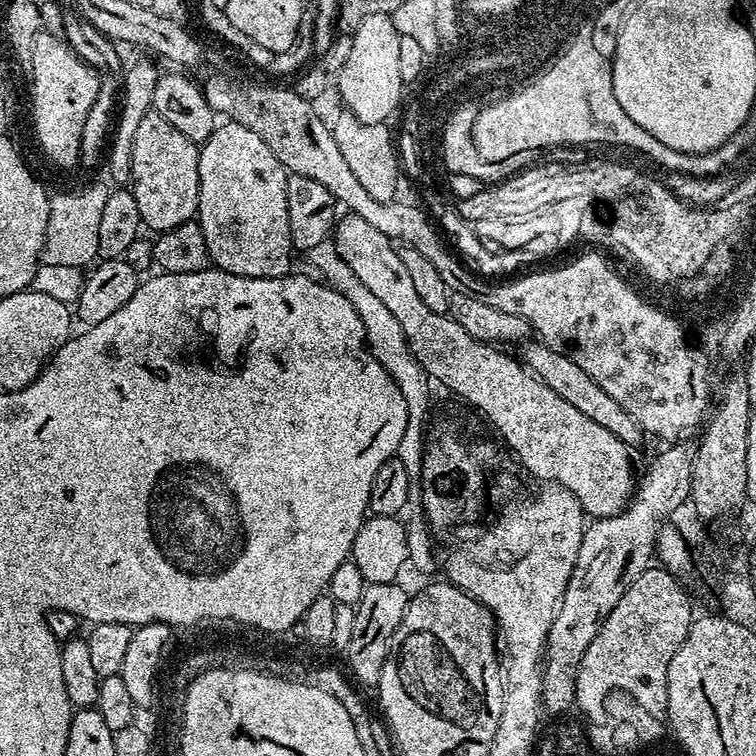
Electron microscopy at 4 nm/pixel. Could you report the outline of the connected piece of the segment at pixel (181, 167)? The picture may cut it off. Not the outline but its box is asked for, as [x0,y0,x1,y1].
[130,112,200,234]

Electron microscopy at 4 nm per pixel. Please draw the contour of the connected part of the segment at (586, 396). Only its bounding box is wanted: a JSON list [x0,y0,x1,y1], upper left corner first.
[520,338,644,448]

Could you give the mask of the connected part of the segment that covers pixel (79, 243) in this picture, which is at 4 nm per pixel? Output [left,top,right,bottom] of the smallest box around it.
[44,184,109,269]

